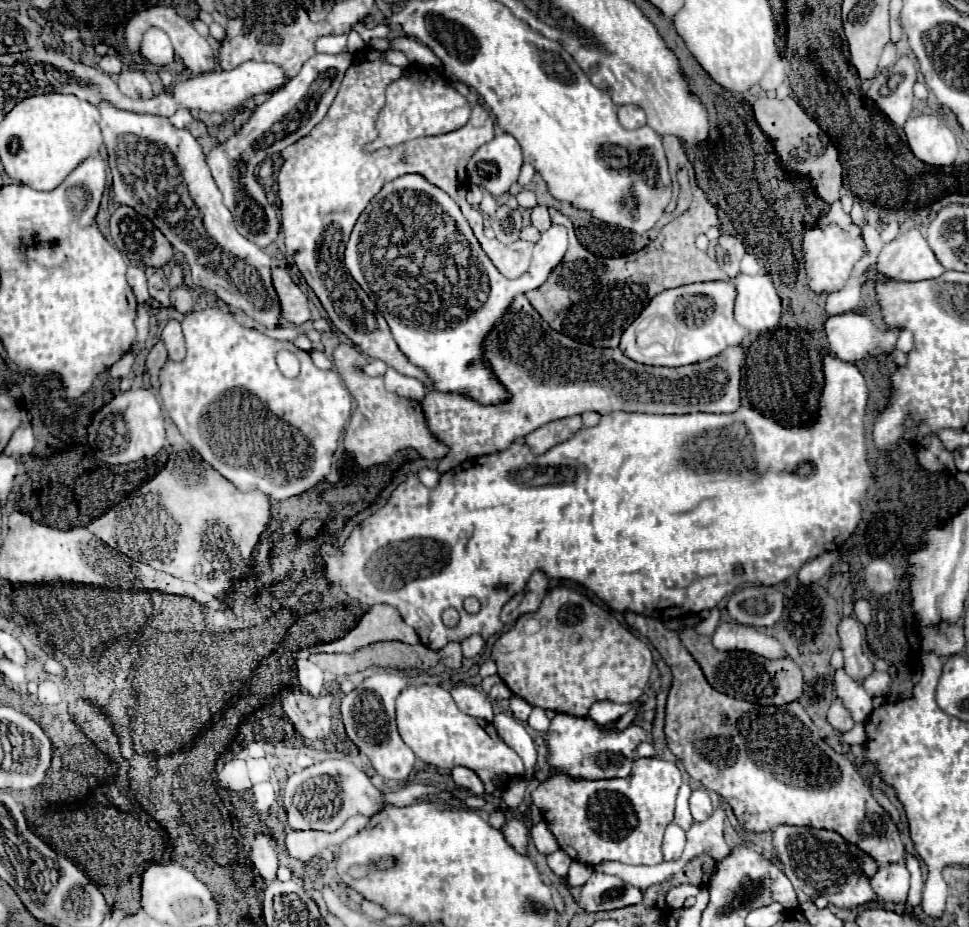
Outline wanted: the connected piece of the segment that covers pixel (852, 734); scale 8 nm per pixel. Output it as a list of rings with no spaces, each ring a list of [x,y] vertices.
[[[862,722],[854,724],[854,728],[848,730],[848,732],[842,732],[840,738],[842,738],[842,744],[848,744],[848,746],[852,746],[852,744],[864,744],[864,742],[866,742],[864,724],[862,724]]]

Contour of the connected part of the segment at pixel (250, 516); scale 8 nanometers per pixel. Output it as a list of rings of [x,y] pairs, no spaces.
[[[170,420],[166,422],[166,436],[170,440],[172,452],[164,470],[142,488],[134,490],[104,516],[94,520],[88,530],[104,544],[116,548],[136,562],[150,564],[156,570],[168,572],[186,582],[194,582],[198,588],[212,596],[228,598],[234,592],[236,582],[248,580],[254,574],[252,552],[272,522],[272,500],[262,492],[240,492],[210,464],[206,466],[206,462],[192,450],[192,446]]]

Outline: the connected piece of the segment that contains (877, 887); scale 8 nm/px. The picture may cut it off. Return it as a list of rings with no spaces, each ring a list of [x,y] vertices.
[[[904,862],[882,864],[870,884],[880,900],[906,902],[906,894],[910,890],[910,872]]]

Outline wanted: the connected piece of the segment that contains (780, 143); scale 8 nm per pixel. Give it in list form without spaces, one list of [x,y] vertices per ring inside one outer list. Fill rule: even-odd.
[[[758,98],[754,102],[754,116],[760,124],[762,132],[772,140],[774,150],[780,156],[780,166],[786,172],[800,172],[812,178],[816,194],[828,204],[838,200],[842,188],[842,162],[838,148],[830,142],[828,134],[804,112],[804,108],[794,100],[774,100],[774,98]]]

